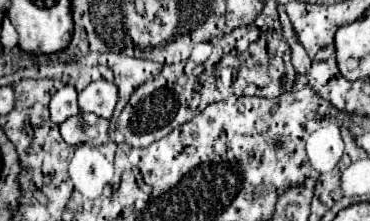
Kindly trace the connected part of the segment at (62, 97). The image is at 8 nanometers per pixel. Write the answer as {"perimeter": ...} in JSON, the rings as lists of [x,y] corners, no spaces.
{"perimeter":[[[63,86],[49,102],[49,112],[51,112],[51,120],[55,124],[65,122],[67,118],[79,114],[79,106],[77,106],[77,92],[73,86]]]}

